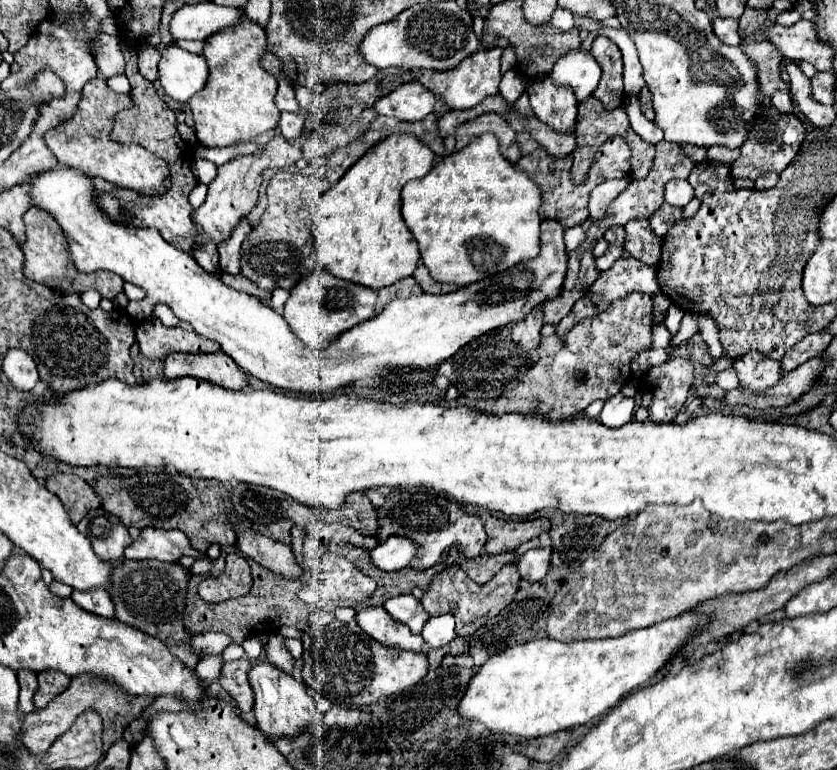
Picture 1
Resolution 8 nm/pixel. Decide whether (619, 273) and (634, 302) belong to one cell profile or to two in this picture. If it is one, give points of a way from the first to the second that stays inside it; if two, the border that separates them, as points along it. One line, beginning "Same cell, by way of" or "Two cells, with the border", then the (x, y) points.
Two cells, with the border (582, 320), (606, 312), (613, 301), (625, 298), (632, 292), (641, 292), (652, 296)

